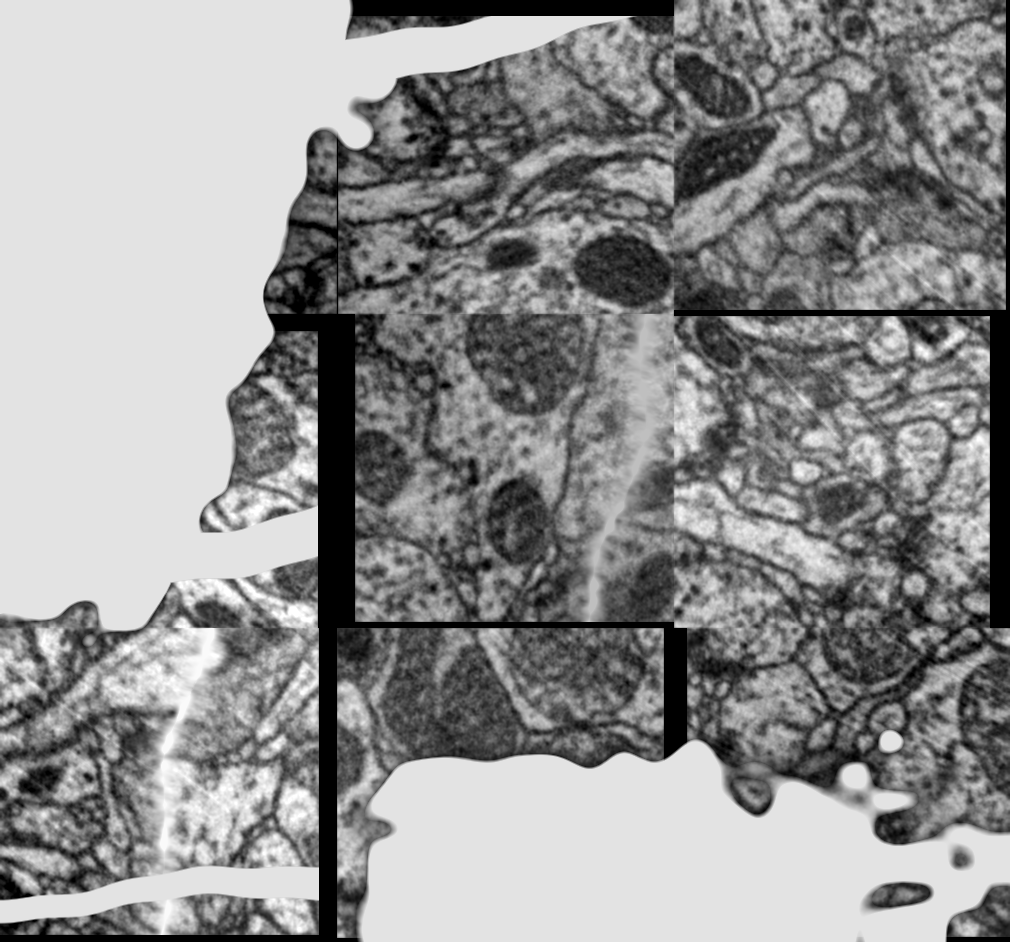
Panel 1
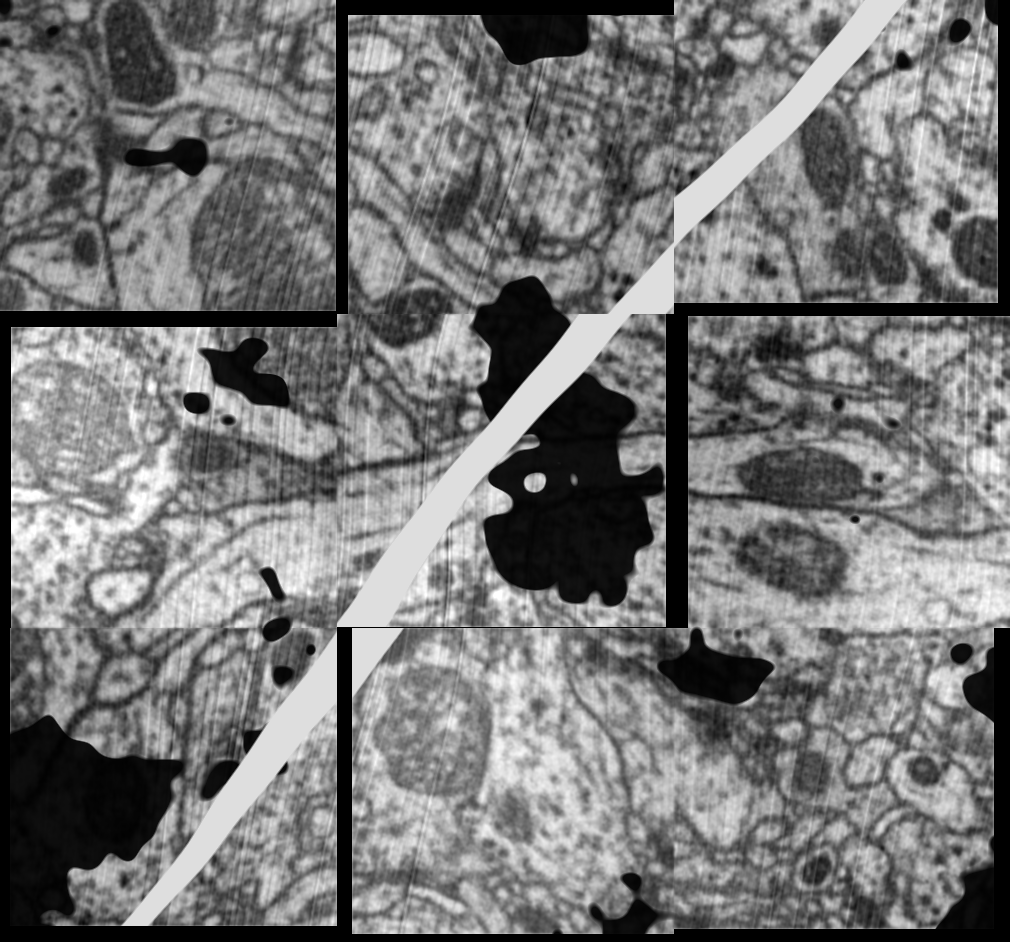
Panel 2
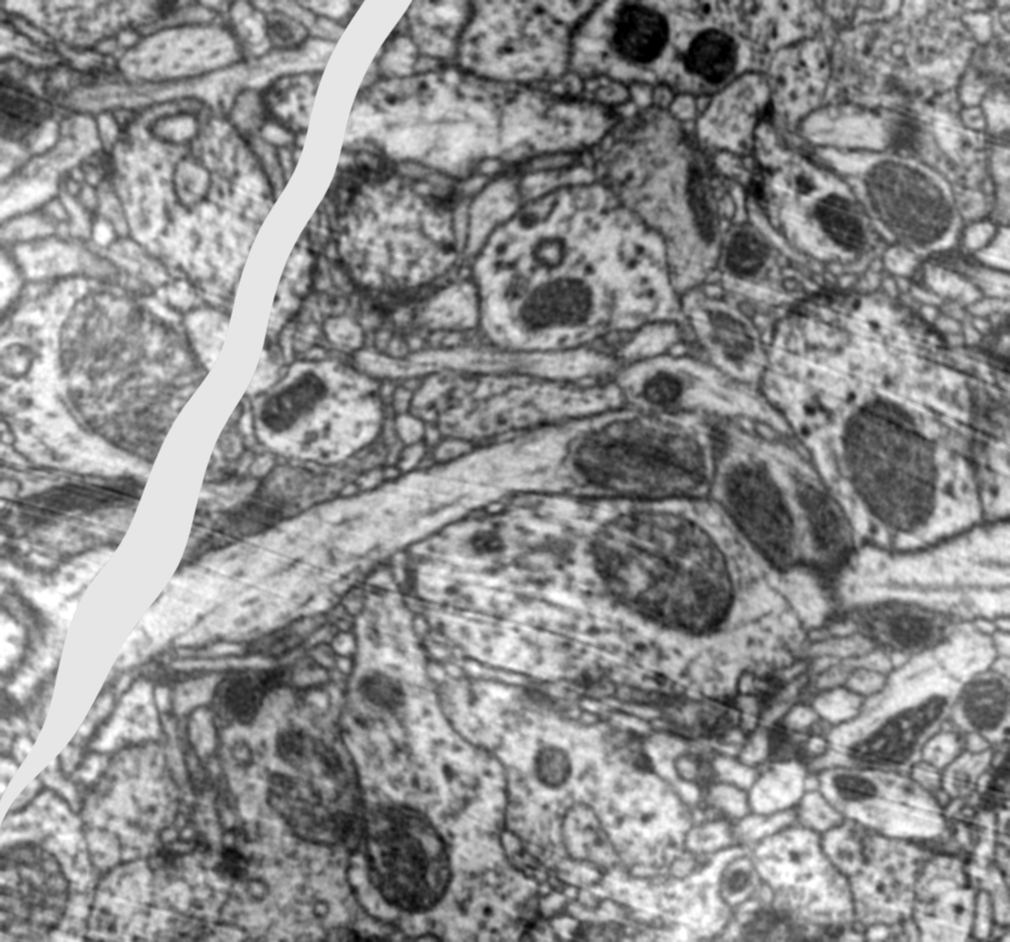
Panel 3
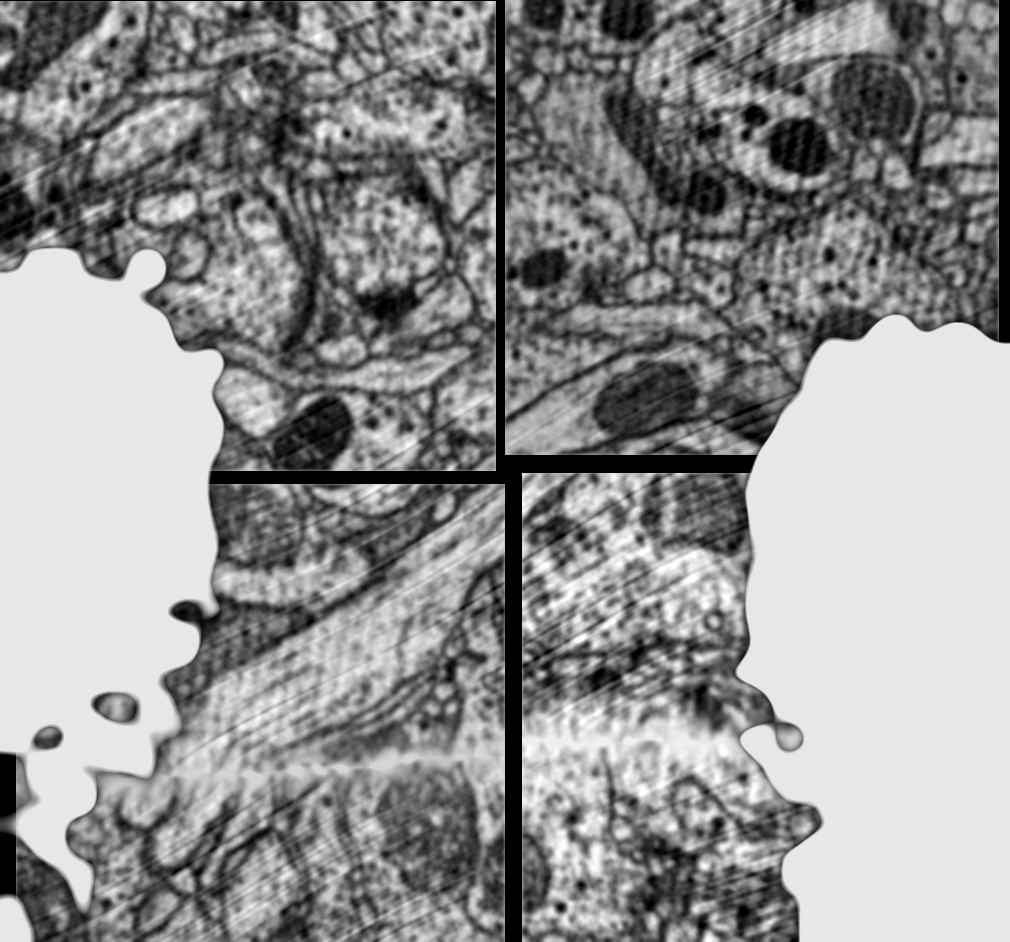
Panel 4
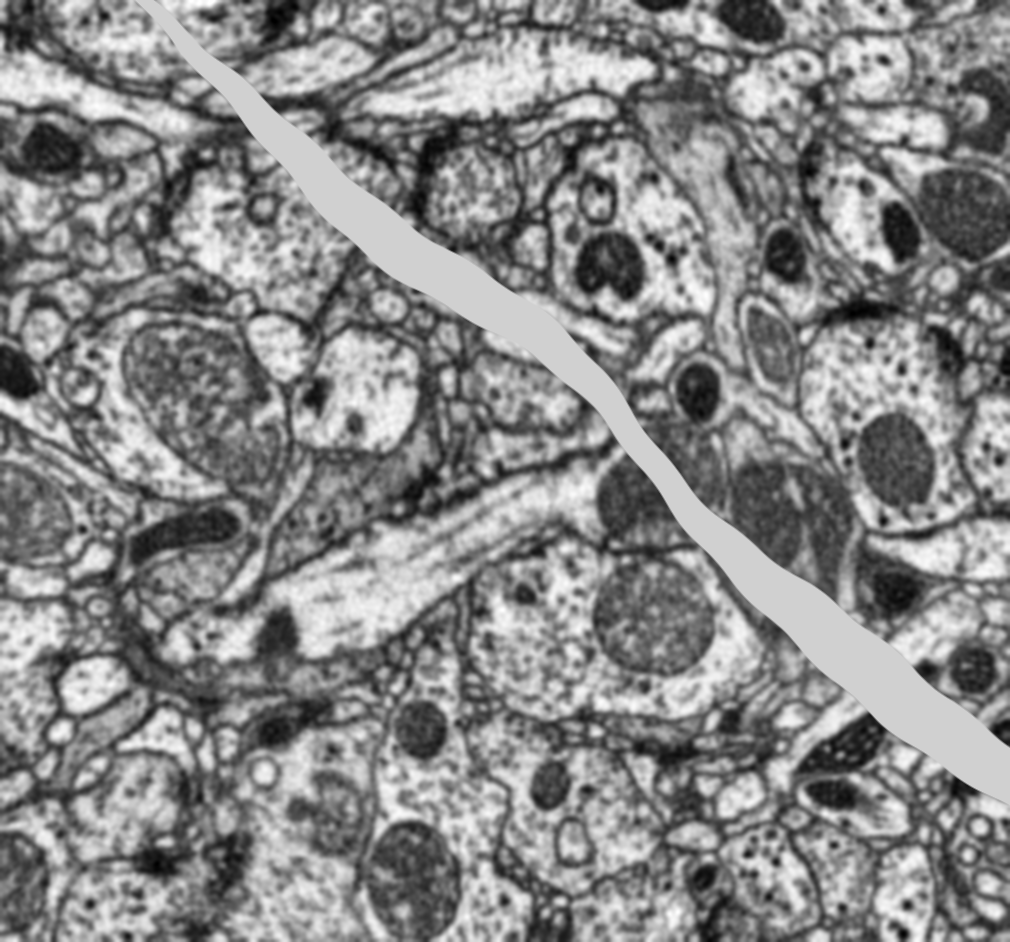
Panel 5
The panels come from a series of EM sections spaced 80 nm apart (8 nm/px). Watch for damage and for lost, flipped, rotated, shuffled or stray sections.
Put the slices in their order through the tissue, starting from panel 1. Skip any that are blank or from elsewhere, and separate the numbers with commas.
1, 5, 3, 4, 2

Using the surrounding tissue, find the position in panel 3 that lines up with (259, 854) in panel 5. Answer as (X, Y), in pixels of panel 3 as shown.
(255, 839)

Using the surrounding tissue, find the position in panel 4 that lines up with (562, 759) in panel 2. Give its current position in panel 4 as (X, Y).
(549, 794)

